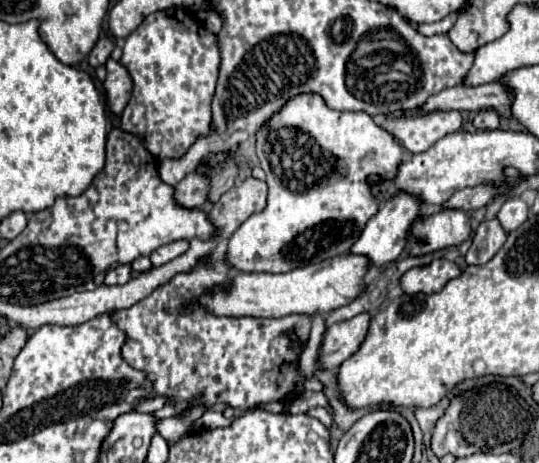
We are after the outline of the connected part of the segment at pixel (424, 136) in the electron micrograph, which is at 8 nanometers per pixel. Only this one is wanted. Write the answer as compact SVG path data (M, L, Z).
M445 110L445 112L429 112L423 116L401 116L387 118L383 128L391 132L403 148L413 154L425 152L443 136L457 132L461 128L461 112Z

